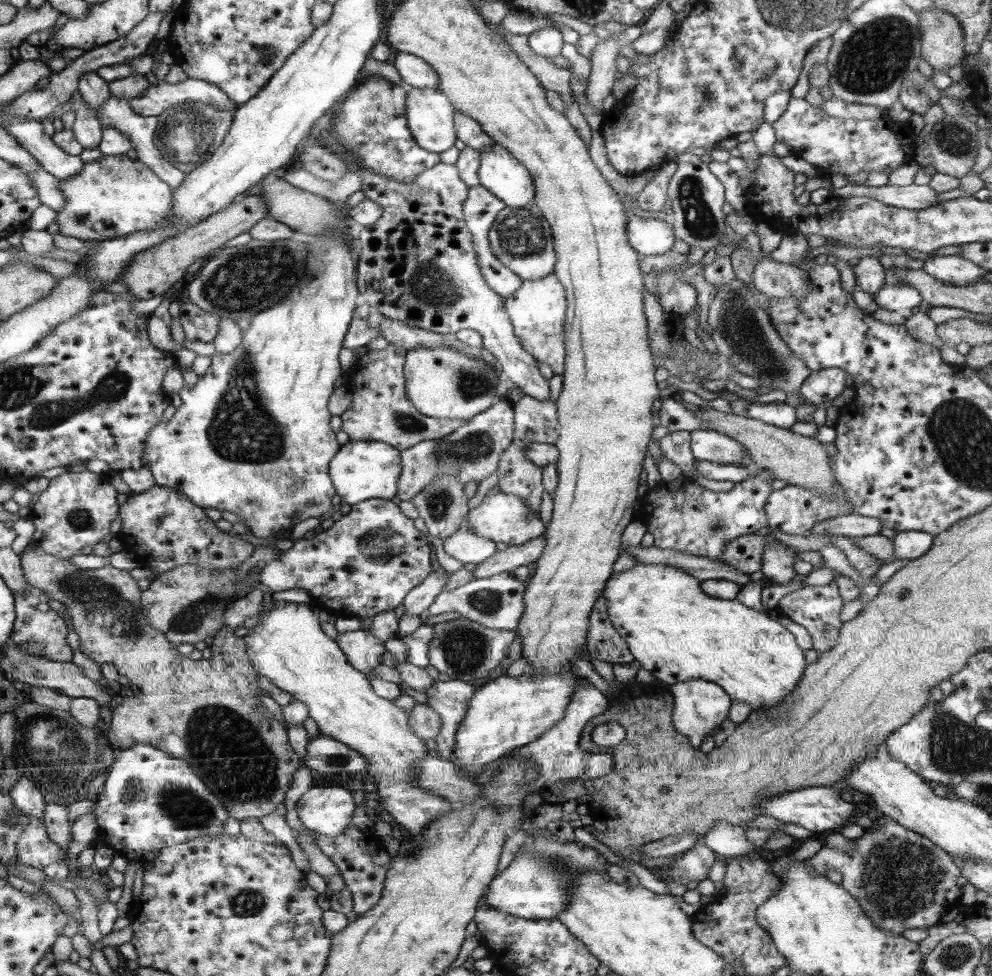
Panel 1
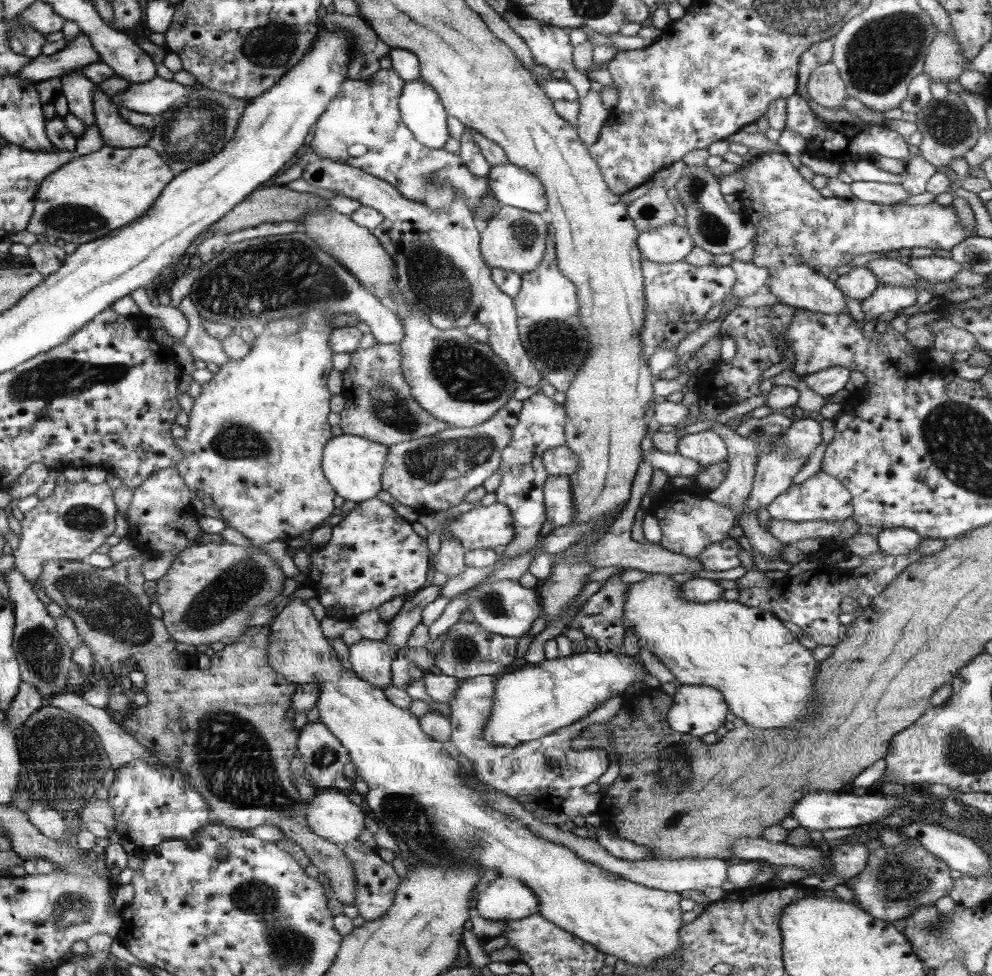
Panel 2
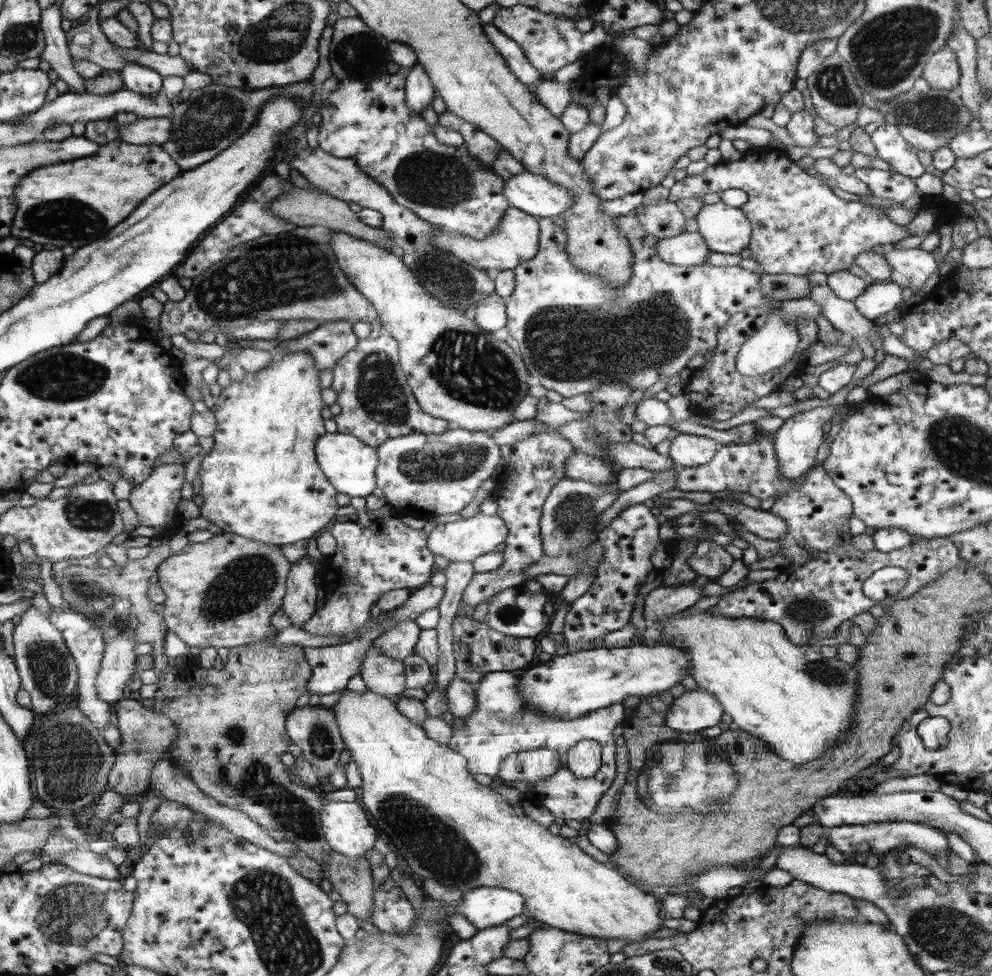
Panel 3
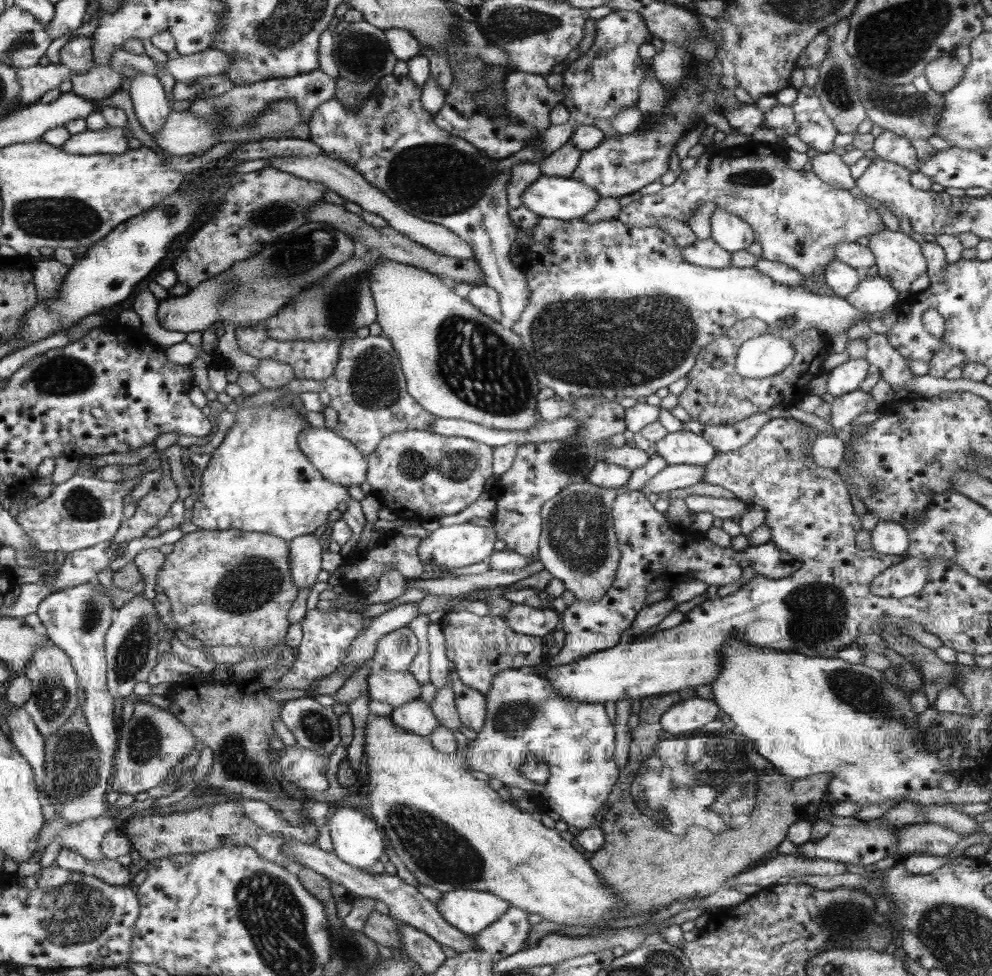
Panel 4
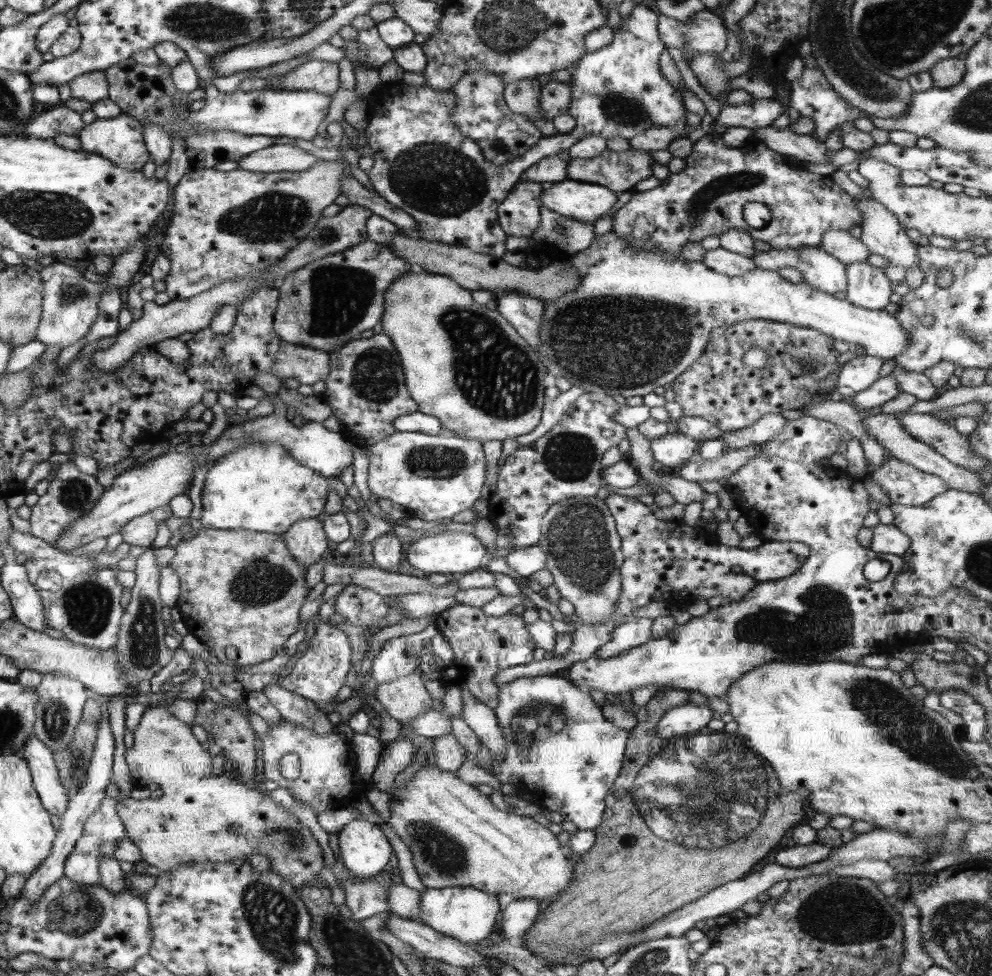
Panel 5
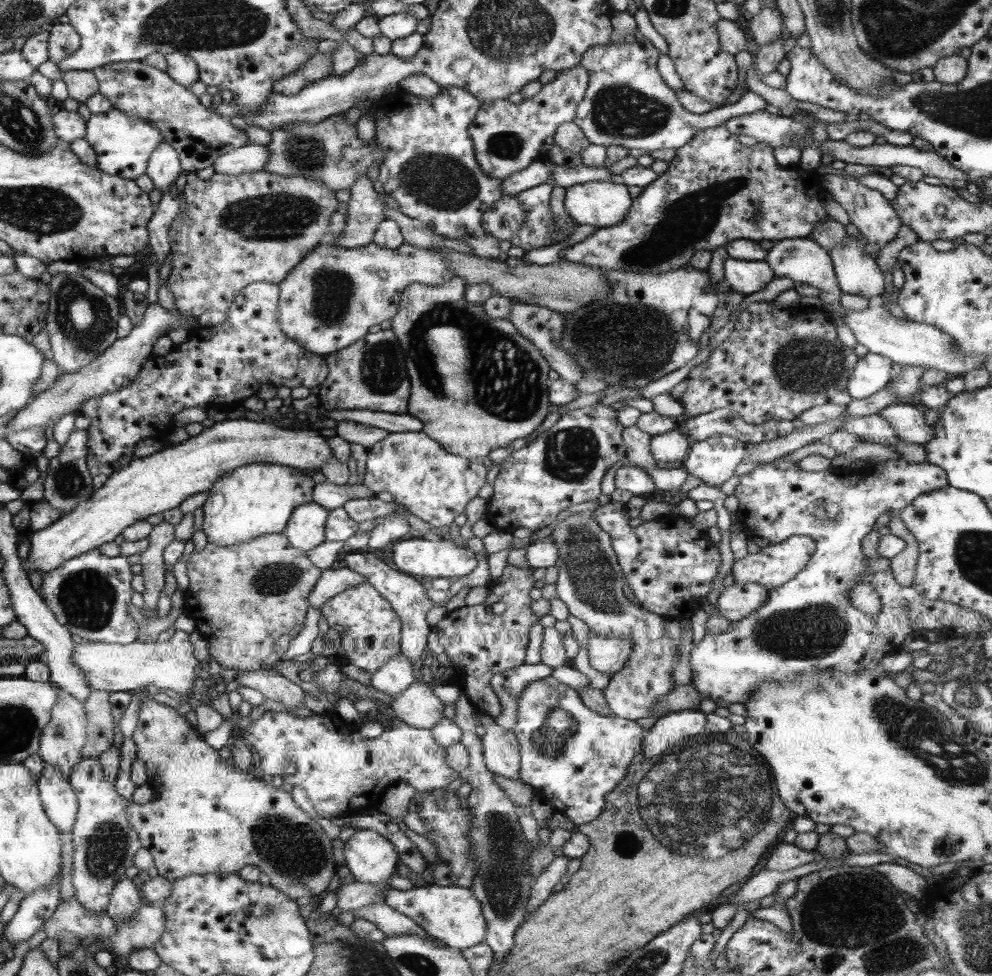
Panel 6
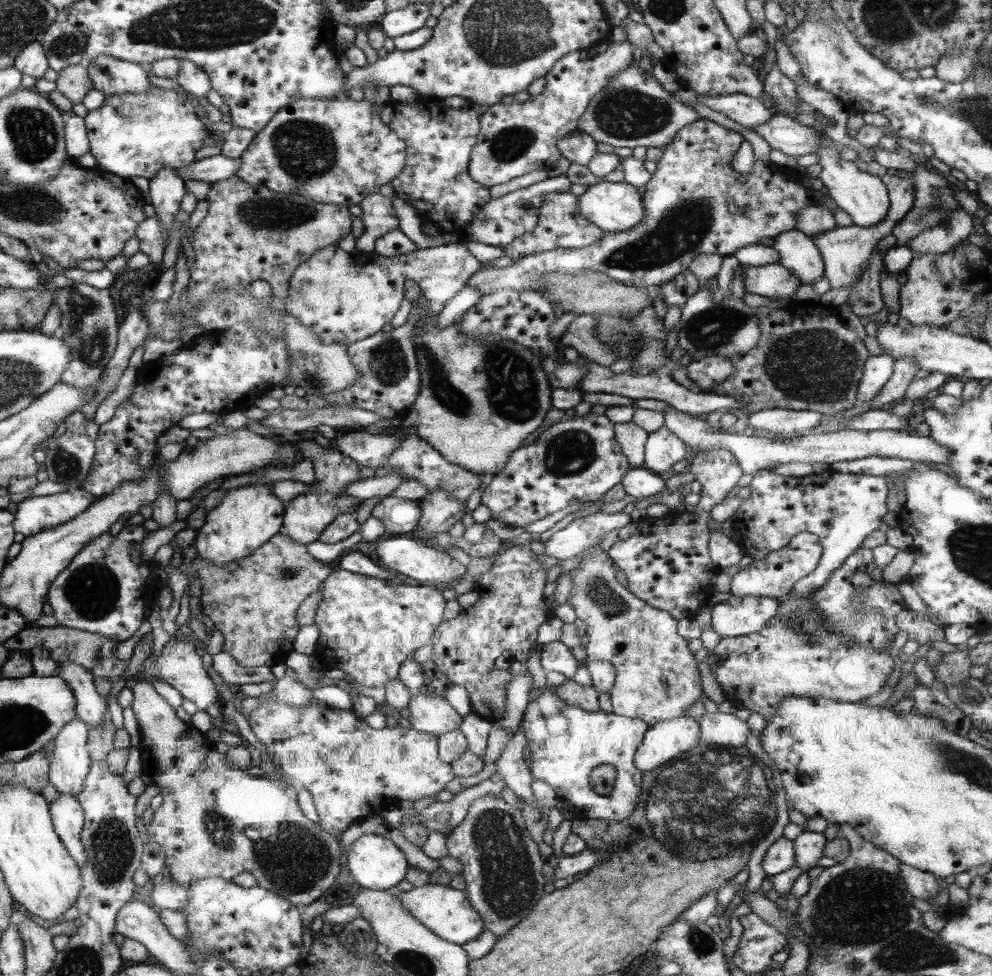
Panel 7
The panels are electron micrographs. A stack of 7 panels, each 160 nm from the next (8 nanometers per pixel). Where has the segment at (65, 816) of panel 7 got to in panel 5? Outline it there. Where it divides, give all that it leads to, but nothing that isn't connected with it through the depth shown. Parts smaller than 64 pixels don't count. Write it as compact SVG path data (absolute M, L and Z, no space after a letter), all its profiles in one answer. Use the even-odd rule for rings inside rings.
M35 733L22 750L33 772L35 789L39 791L39 798L43 799L43 806L50 814L61 817L72 793L62 784L52 751Z

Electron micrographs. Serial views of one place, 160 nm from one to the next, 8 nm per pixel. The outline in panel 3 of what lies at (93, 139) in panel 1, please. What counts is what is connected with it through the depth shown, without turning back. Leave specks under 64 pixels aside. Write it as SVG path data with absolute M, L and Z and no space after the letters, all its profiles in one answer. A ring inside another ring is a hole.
M55 4L41 11L40 29L45 42L40 59L48 62L59 78L68 83L68 92L88 93L84 88L85 78L74 69L74 62L68 50L66 24Z

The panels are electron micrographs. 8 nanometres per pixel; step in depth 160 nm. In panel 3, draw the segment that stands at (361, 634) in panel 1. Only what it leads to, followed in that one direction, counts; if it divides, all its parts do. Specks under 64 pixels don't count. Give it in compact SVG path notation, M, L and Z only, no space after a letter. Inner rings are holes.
M371 646L359 670L367 689L374 694L398 696L407 688L403 661L390 658L379 648Z

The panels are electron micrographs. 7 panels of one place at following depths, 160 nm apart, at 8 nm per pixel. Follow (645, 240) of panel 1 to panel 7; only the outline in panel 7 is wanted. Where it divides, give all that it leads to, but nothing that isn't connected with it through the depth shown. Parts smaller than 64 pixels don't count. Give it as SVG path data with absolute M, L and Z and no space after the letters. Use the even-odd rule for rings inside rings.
M775 263L760 267L744 267L744 286L745 290L752 294L760 294L768 298L794 298L797 288L802 286L803 282L784 266Z

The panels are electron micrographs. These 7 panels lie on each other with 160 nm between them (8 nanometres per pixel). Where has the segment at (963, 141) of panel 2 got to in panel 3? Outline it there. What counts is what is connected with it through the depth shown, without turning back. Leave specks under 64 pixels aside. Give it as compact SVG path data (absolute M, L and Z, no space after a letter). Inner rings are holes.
M932 89L926 95L910 90L892 98L876 99L876 110L882 113L885 123L898 128L908 144L928 154L942 146L949 147L954 136L964 133L964 128L973 122L973 114L962 102L957 90Z

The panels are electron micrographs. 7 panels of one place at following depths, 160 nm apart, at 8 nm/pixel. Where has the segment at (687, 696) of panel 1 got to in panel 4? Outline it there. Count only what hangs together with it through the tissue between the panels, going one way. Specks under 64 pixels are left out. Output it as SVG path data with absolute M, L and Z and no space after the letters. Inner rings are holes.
M699 696L678 701L661 716L661 727L670 734L694 732L718 716L719 706Z

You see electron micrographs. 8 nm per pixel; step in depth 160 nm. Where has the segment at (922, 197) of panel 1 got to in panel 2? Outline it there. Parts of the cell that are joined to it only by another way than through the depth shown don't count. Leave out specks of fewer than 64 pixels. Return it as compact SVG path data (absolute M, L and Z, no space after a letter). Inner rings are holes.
M852 182L852 194L858 199L871 203L893 205L910 196L901 184L884 184L878 182Z

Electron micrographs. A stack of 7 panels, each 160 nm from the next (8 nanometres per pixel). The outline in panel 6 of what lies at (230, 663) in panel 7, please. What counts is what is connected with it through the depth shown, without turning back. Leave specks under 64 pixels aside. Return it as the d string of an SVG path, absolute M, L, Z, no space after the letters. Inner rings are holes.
M275 669L239 671L235 677L242 686L261 692L265 698L282 702L288 708L302 708L306 692Z

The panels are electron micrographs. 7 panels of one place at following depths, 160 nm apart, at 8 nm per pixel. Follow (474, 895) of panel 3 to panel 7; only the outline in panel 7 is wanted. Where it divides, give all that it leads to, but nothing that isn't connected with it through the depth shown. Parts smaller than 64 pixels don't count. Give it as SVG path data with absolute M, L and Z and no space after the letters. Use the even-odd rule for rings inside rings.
M426 883L420 887L413 887L410 891L400 891L397 887L389 891L398 897L403 907L411 911L424 926L435 931L440 938L447 939L447 942L462 946L478 938L485 929L481 916L470 904L463 890L456 890L448 885Z

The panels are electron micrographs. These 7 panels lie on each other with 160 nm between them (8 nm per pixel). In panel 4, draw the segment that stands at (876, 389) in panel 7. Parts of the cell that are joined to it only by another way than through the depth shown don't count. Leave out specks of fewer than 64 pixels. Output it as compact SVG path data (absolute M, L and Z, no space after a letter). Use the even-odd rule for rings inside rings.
M866 358L850 359L827 371L827 398L834 398L860 389L871 364Z

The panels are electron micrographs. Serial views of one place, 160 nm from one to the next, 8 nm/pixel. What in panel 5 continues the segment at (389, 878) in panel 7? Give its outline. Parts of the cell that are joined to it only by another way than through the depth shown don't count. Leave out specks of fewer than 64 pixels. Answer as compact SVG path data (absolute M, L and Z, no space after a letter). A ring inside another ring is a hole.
M356 819L337 833L340 856L353 876L371 878L379 875L388 864L392 846L375 823Z

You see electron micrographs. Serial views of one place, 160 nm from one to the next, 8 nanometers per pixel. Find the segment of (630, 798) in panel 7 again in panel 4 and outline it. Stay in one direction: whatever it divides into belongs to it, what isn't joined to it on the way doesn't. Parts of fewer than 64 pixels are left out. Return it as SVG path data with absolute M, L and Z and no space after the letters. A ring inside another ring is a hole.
M523 669L499 672L493 678L486 698L484 728L474 740L467 742L469 769L498 778L504 787L517 786L529 794L540 796L540 800L550 802L550 808L560 814L561 819L569 826L576 826L580 830L592 827L621 771L614 760L615 724L612 724L612 720L606 715L605 705L561 697L544 677ZM528 755L543 758L550 773L546 782L540 784L528 780L521 773L521 766Z

